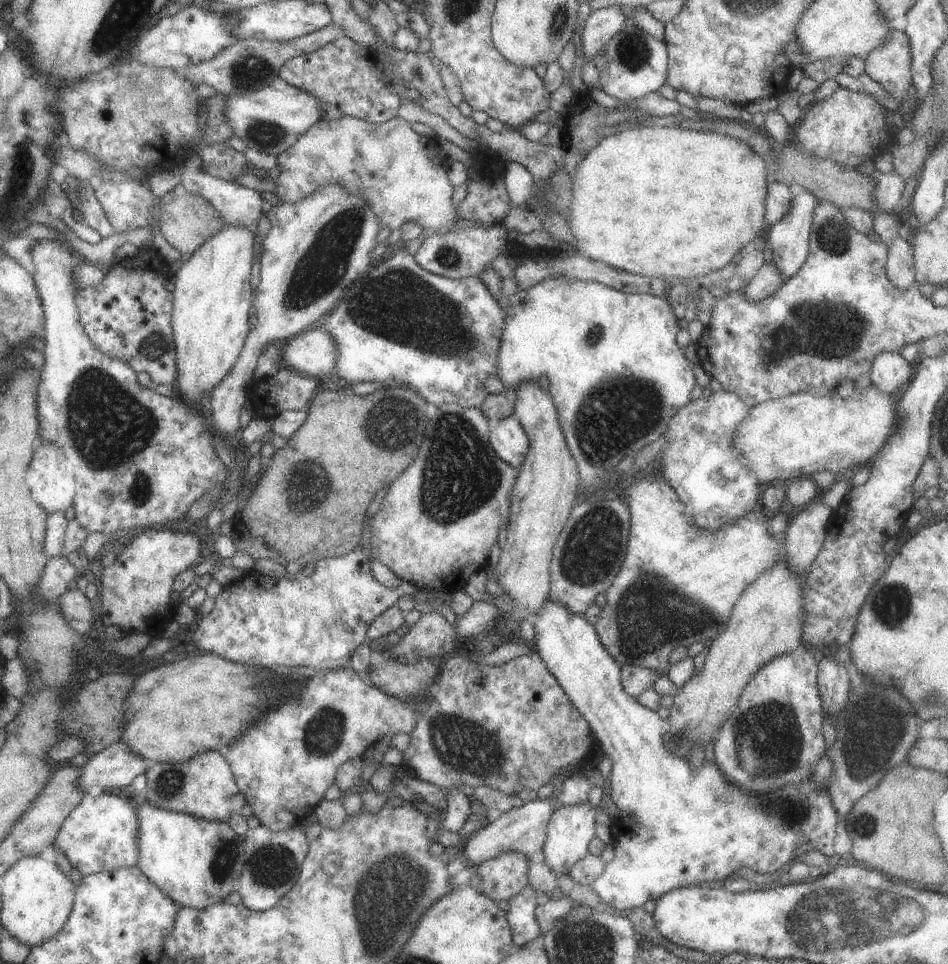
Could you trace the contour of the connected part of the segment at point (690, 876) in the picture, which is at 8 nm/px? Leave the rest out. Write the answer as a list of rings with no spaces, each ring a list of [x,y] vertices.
[[[545,597],[543,604],[531,617],[534,630],[533,652],[555,678],[569,702],[591,730],[602,756],[609,758],[609,793],[612,803],[623,821],[622,838],[611,841],[613,858],[589,885],[599,902],[616,910],[639,908],[647,900],[655,900],[668,890],[697,884],[721,882],[734,877],[735,870],[745,866],[753,872],[767,874],[791,861],[791,854],[799,854],[800,845],[811,844],[823,856],[831,856],[837,828],[837,812],[829,802],[827,791],[817,788],[812,778],[799,784],[783,784],[783,788],[763,794],[749,794],[737,784],[725,780],[714,762],[704,760],[701,766],[691,768],[688,758],[673,754],[675,737],[668,736],[664,719],[656,711],[637,703],[622,689],[620,664],[599,644],[594,625],[582,614],[573,614],[563,604]]]

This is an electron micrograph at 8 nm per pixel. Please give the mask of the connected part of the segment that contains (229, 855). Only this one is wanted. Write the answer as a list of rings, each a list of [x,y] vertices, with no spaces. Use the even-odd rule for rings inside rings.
[[[143,802],[135,808],[137,814],[137,864],[141,874],[155,884],[163,896],[178,907],[203,910],[211,904],[223,903],[223,899],[236,890],[243,866],[244,836],[237,836],[228,823],[203,820],[182,812],[161,810]]]

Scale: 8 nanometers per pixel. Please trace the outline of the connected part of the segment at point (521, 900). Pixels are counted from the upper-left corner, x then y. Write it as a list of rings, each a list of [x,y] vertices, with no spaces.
[[[529,885],[507,900],[507,910],[504,914],[514,947],[519,948],[540,934],[535,924],[534,910],[538,904],[535,899],[535,891]]]

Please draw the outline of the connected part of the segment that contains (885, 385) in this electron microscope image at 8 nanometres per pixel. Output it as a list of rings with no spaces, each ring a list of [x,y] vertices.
[[[879,352],[871,360],[870,384],[883,394],[900,393],[911,380],[912,367],[894,352]]]

